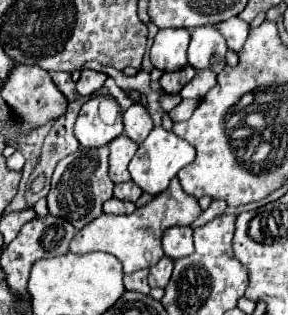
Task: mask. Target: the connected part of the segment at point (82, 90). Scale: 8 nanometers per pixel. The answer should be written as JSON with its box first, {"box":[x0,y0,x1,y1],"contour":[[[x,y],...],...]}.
{"box":[77,70,107,96],"contour":[[[83,70],[81,72],[81,80],[77,82],[77,92],[79,94],[85,94],[85,96],[91,96],[91,94],[95,94],[103,86],[105,80],[107,80],[107,76],[101,74],[101,72]]]}

